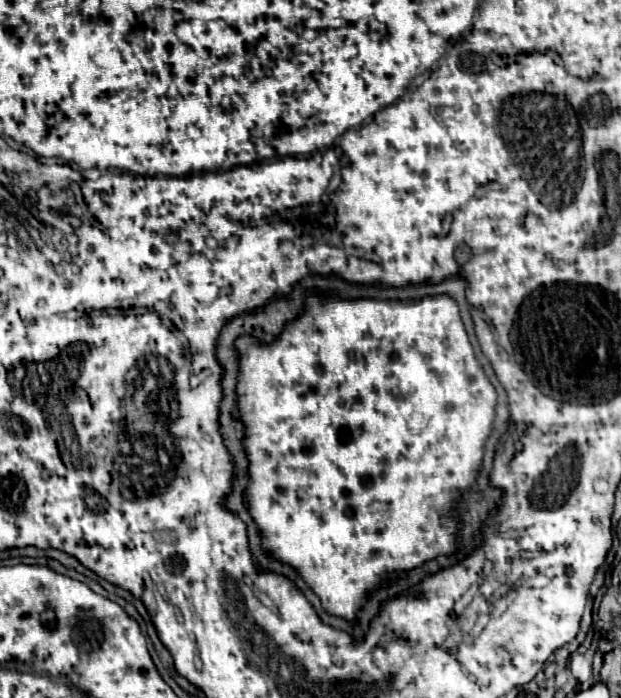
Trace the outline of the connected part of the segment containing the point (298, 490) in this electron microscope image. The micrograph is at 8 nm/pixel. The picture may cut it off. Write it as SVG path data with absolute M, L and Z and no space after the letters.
M309 297L307 299L307 311L305 315L301 315L299 319L295 319L293 323L285 325L283 333L273 341L273 343L259 343L257 339L253 337L239 337L235 341L235 347L239 349L239 369L241 369L241 375L239 375L239 385L237 385L237 393L239 393L239 419L245 423L247 427L247 437L245 437L245 451L247 451L247 457L249 457L249 487L247 487L247 501L249 501L249 513L251 517L255 519L257 527L261 529L261 535L263 535L263 547L269 549L275 559L283 561L283 563L289 563L293 565L299 575L309 583L309 587L319 595L323 607L331 613L331 615L339 615L339 617L345 617L349 621L355 621L355 613L357 609L361 607L363 599L365 599L365 593L377 585L381 579L393 575L395 571L407 571L407 569L413 569L413 567L419 567L425 559L433 559L441 553L453 553L459 545L457 545L457 539L455 539L455 531L457 531L457 523L453 521L451 517L451 509L453 509L453 501L457 497L457 491L461 489L467 489L473 479L475 479L475 473L477 469L481 467L481 459L483 459L483 445L485 445L485 439L491 431L491 425L493 425L493 419L495 419L495 403L497 403L497 393L493 389L493 385L489 383L489 379L485 377L483 369L479 367L475 355L473 355L473 347L467 339L467 333L465 333L465 327L461 323L461 317L459 317L459 307L453 299L449 297L431 297L431 299L421 299L421 301L409 301L409 303L403 303L403 301L373 301L373 299L359 299L359 301L341 301L341 299L327 299L327 301L321 301L319 297Z

